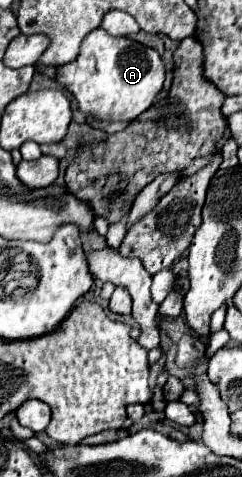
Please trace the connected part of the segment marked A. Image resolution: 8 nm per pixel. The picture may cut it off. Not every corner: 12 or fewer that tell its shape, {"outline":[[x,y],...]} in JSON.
{"outline":[[99,27],[57,81],[99,123],[133,121],[163,89],[155,49]]}

